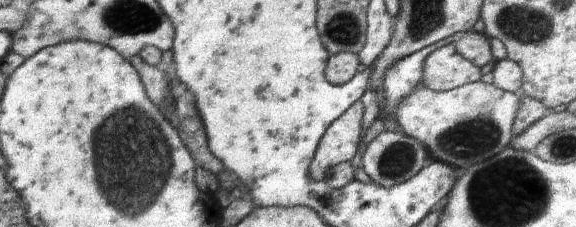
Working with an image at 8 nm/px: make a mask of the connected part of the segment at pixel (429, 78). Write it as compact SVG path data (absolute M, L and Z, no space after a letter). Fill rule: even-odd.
M454 43L438 48L424 60L422 83L433 91L449 91L480 81L482 70L455 50Z

